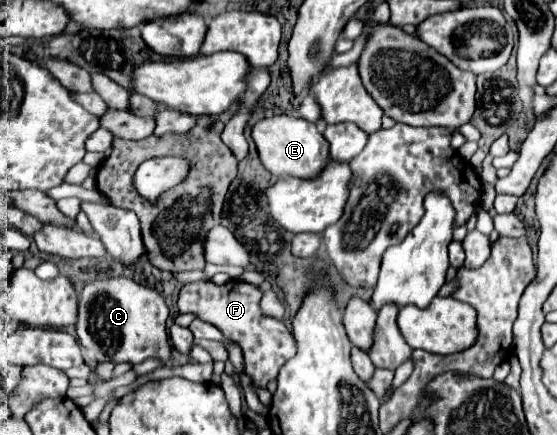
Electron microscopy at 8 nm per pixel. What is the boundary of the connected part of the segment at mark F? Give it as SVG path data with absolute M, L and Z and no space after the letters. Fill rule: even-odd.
M229 280L223 286L217 286L213 282L191 282L185 284L179 292L179 312L193 312L197 318L215 324L223 336L231 342L237 342L243 348L245 356L245 372L251 376L255 386L265 388L269 380L273 380L279 372L279 368L295 354L295 340L289 332L289 328L275 318L267 318L261 314L259 300L263 292L247 282Z

